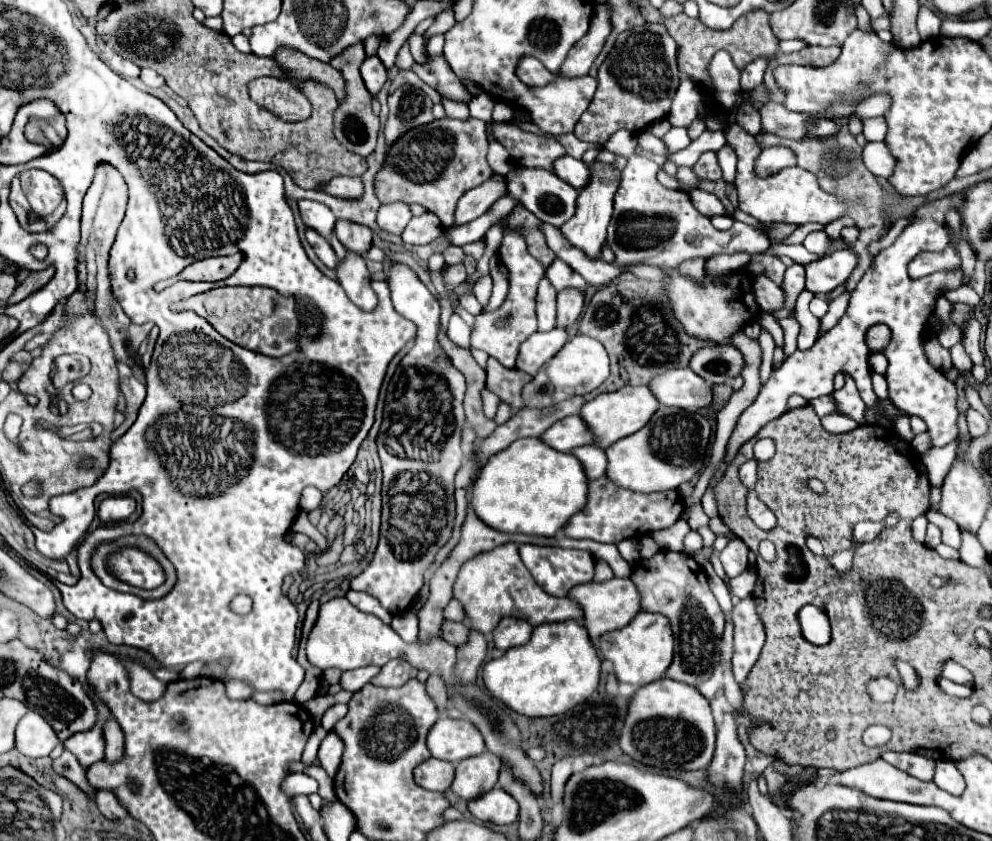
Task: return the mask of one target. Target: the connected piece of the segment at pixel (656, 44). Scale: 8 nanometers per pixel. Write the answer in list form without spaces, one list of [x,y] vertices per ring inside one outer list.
[[[643,24],[617,36],[617,44],[599,66],[597,92],[575,126],[575,136],[585,142],[605,144],[609,136],[621,128],[639,134],[649,122],[665,118],[671,110],[675,90],[679,86],[679,70],[675,58],[677,46],[663,24]]]

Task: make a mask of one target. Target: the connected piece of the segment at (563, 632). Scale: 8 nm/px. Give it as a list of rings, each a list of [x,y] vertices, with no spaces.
[[[565,620],[557,624],[539,624],[535,626],[531,640],[525,646],[507,650],[501,658],[489,660],[483,666],[485,688],[509,710],[527,716],[527,718],[549,718],[573,710],[577,704],[585,702],[599,684],[599,666],[601,660],[587,636],[587,630],[577,620]]]

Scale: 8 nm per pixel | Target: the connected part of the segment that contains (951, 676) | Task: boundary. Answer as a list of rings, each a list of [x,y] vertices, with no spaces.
[[[948,660],[944,663],[941,676],[958,684],[964,684],[969,687],[972,687],[974,682],[972,674],[967,669],[952,660]]]

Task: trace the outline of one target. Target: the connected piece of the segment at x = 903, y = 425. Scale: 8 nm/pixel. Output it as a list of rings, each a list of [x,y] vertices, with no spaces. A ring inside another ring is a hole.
[[[903,413],[903,416],[900,416],[895,420],[893,429],[899,434],[900,438],[907,440],[907,442],[911,442],[915,436],[911,430],[909,415],[906,413]]]

